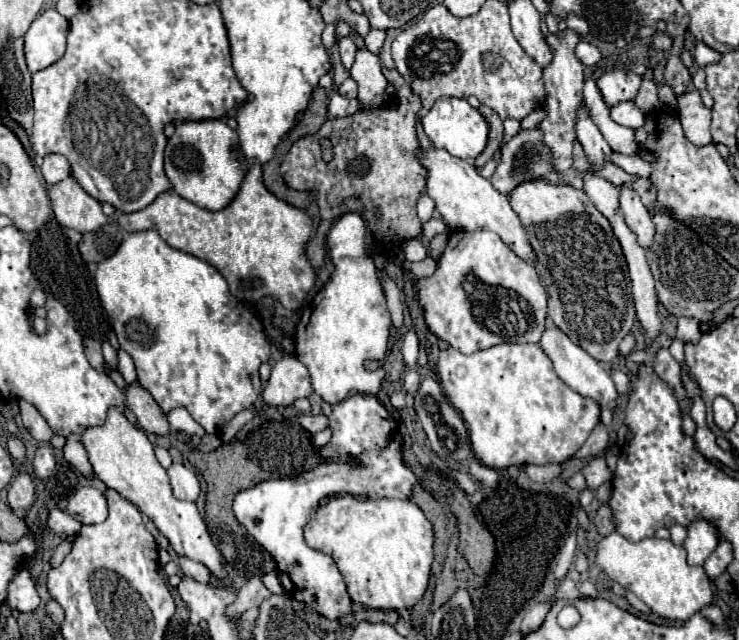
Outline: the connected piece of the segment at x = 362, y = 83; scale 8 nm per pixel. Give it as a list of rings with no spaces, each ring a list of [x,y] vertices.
[[[359,50],[351,66],[351,78],[359,86],[357,100],[361,102],[361,108],[373,110],[383,104],[387,78],[383,76],[383,66],[377,54],[369,50]]]

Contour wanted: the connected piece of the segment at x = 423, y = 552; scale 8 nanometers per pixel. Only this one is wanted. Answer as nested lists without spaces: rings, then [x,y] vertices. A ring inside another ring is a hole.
[[[355,496],[329,498],[327,506],[321,506],[305,526],[305,540],[311,548],[323,550],[325,554],[331,554],[335,558],[337,568],[345,578],[347,592],[355,604],[381,610],[413,608],[427,590],[429,570],[433,562],[433,526],[425,518],[421,508],[411,500],[357,500]]]

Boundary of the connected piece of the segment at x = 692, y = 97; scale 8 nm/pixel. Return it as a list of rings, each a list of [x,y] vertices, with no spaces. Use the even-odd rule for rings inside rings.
[[[689,90],[679,96],[677,102],[677,114],[683,122],[683,130],[691,142],[697,146],[705,146],[711,142],[711,110],[705,108],[701,96],[697,90]]]

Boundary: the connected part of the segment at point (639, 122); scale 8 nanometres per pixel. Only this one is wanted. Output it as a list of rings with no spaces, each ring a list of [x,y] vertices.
[[[619,102],[611,106],[611,120],[621,126],[637,130],[639,126],[643,126],[643,118],[645,114],[637,108],[635,102]]]

